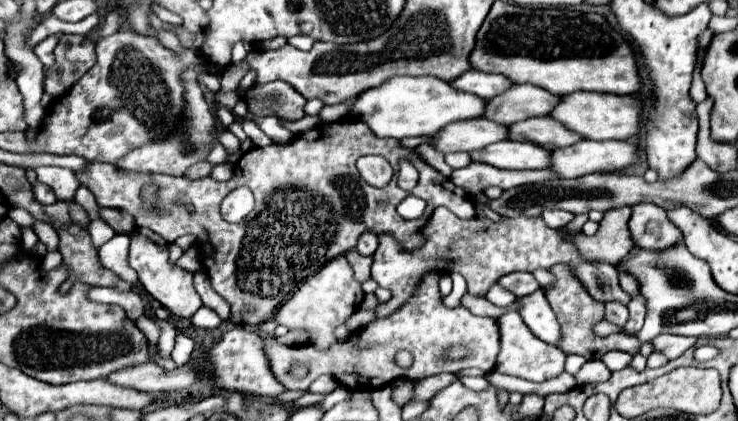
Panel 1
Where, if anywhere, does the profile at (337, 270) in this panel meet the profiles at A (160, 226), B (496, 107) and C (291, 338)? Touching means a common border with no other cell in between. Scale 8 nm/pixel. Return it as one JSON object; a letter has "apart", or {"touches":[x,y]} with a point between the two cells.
{"A":{"touches":[304,282]},"B":"apart","C":{"touches":[297,329]}}

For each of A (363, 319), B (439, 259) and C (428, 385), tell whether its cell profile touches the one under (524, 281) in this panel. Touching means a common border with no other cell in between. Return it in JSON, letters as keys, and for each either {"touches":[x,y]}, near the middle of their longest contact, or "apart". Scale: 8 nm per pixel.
{"A":"apart","B":{"touches":[512,272]},"C":"apart"}

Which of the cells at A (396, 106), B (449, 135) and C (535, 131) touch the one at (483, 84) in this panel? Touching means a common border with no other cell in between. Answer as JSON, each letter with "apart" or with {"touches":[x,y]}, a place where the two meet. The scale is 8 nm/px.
{"A":{"touches":[466,91]},"B":"apart","C":"apart"}

